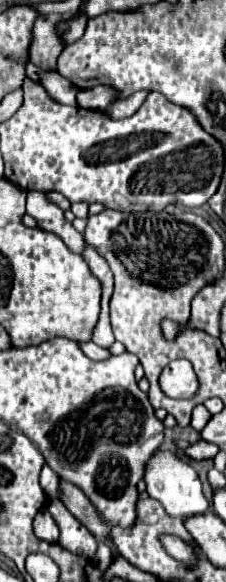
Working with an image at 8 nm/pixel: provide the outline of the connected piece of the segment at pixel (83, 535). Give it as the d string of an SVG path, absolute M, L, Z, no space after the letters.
M57 497L49 501L47 509L51 511L53 519L59 525L59 531L61 531L59 543L71 553L93 559L95 551L97 551L97 541L95 541L93 533L89 533L89 529L85 529L85 525L81 525L81 521L77 521Z

